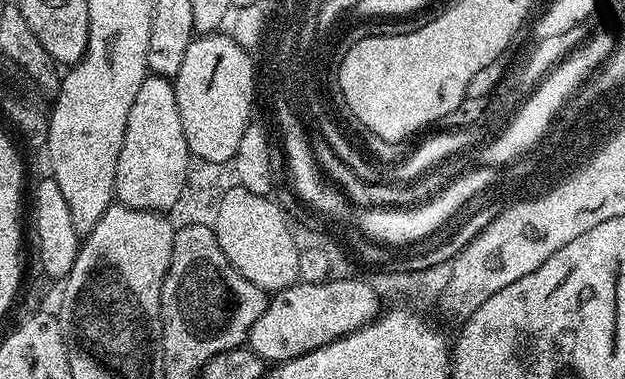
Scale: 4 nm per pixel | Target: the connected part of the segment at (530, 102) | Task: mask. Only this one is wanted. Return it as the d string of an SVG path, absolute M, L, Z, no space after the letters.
M588 40L581 42L564 60L557 62L549 70L547 76L531 94L523 98L522 104L524 106L517 111L516 118L488 146L485 144L480 148L469 147L460 153L450 155L413 181L392 180L392 189L388 189L388 193L384 193L384 189L376 189L376 193L360 193L360 206L364 202L364 197L368 197L370 202L372 202L372 197L376 197L376 201L384 201L384 197L388 197L388 201L392 201L389 209L411 209L428 201L429 198L433 198L452 181L475 168L479 166L504 167L512 154L520 154L520 151L525 147L541 144L542 138L549 132L552 122L556 120L558 112L563 108L568 98L576 93L603 64L604 61L598 59L600 53L602 53L600 47L592 47Z

